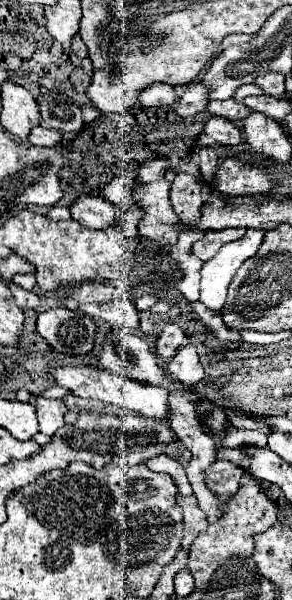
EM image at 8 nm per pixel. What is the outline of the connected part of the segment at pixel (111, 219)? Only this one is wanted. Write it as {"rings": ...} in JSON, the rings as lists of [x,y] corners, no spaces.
{"rings":[[[80,197],[70,207],[72,219],[82,223],[88,229],[106,229],[112,223],[118,223],[120,209],[116,209],[110,201],[102,197]]]}

